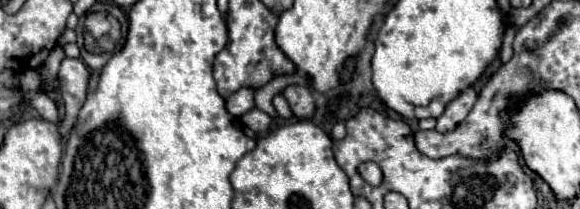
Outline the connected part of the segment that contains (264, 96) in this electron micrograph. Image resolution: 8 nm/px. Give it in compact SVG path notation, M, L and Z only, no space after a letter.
M293 73L293 75L279 75L279 77L273 77L269 83L265 83L263 87L259 87L255 91L255 107L269 113L273 119L277 117L277 113L273 111L273 105L271 105L271 99L273 95L281 93L283 87L291 85L291 83L307 83L307 77L303 73Z

